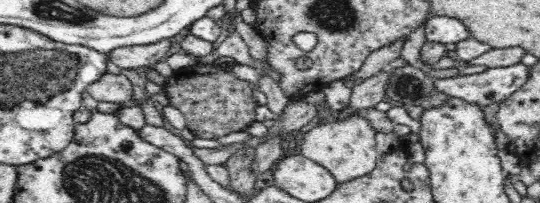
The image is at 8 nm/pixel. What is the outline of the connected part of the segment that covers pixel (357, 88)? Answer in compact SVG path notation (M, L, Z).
M385 69L373 78L351 84L351 99L345 109L359 112L360 110L374 108L386 97L386 83L389 81L389 73Z

